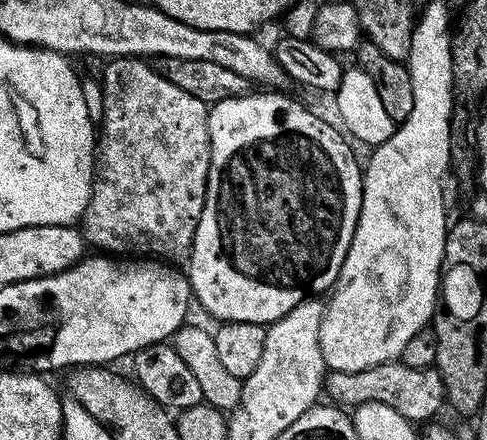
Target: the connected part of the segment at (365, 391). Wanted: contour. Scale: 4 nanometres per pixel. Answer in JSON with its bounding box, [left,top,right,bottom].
[322,360,447,424]

